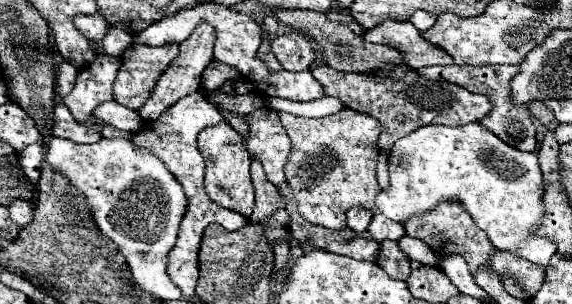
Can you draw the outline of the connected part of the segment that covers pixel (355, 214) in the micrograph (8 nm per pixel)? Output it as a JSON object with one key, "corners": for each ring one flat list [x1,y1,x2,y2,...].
{"corners":[[352,207,348,211,348,227,354,231,354,233,364,233,368,229,368,223,372,219,372,211,368,209,362,209,362,207]]}

